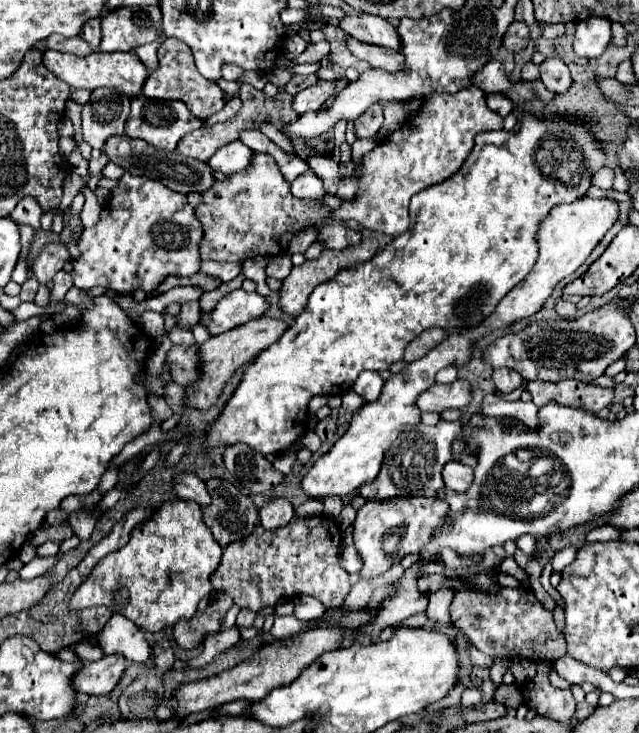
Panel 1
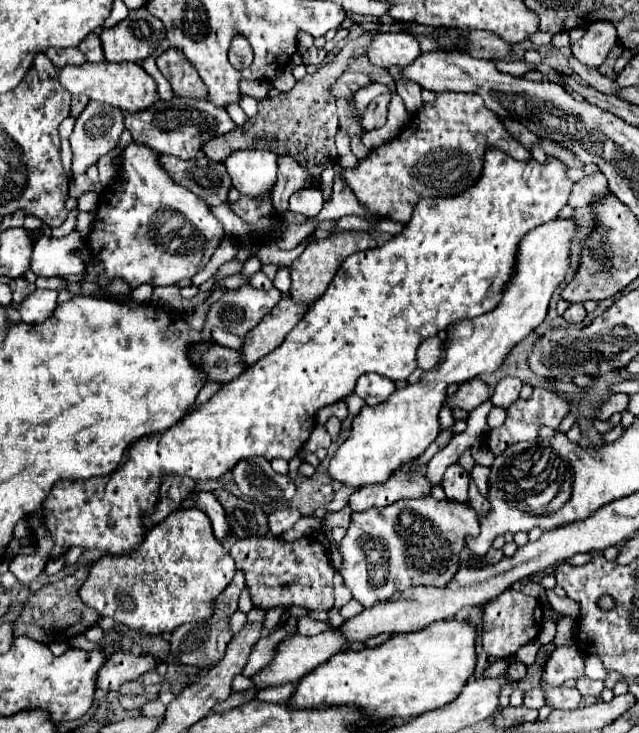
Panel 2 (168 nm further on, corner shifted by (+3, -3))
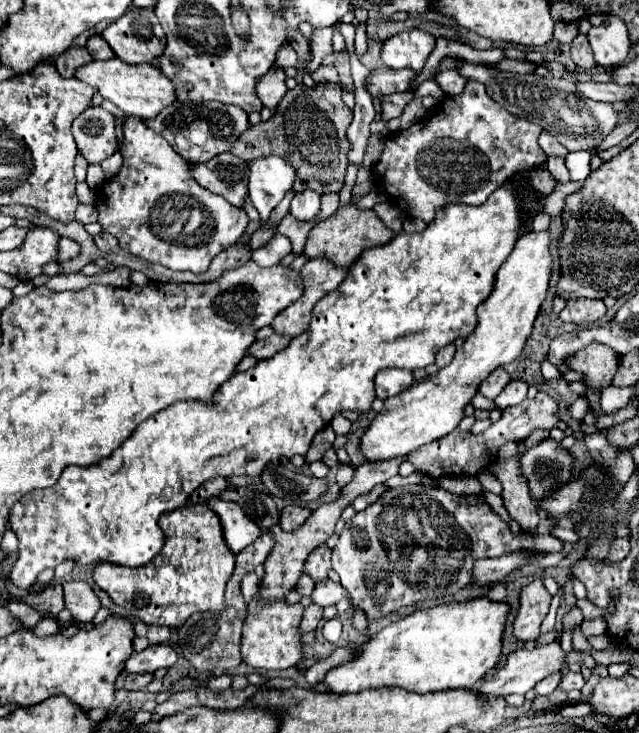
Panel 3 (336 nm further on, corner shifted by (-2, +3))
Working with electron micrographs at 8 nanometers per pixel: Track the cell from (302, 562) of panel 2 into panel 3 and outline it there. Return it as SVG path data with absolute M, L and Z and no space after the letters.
M320 544L320 546L314 548L314 552L310 552L310 556L306 558L304 572L306 572L314 582L320 582L320 580L326 580L326 578L328 578L328 572L332 570L330 554L332 554L332 550L330 550L326 544Z

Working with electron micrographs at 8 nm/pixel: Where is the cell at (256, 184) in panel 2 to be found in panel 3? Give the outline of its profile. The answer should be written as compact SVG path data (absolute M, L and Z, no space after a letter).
M262 156L262 160L248 162L248 194L256 210L260 212L262 222L268 220L268 214L292 188L294 168L284 162L280 156Z

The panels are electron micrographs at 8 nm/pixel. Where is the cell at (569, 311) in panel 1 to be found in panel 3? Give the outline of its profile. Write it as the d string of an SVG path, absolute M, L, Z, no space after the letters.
M576 298L564 306L564 310L560 312L560 318L564 322L574 322L574 324L592 324L604 314L606 314L606 306L602 300Z

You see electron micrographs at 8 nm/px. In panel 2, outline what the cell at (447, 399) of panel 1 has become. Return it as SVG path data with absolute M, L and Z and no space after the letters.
M473 378L469 382L463 382L453 398L447 398L447 406L451 408L463 408L467 412L475 410L479 404L489 400L489 386L481 378Z

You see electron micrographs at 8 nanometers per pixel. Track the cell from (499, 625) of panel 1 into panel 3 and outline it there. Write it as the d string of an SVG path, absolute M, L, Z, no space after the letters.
M532 580L520 592L520 606L514 620L514 636L520 642L530 642L540 636L540 624L550 608L550 594L542 580Z

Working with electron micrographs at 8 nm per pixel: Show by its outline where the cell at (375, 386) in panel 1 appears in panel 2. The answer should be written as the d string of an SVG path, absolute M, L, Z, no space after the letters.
M363 374L357 380L355 394L361 396L369 406L377 406L385 402L393 392L395 392L395 382L381 376L381 374Z

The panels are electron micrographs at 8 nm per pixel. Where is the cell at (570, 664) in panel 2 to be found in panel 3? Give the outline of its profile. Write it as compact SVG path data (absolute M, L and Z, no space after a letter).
M560 672L558 674L550 674L550 676L546 676L544 680L540 680L536 686L534 686L534 690L538 692L538 694L552 694L554 690L556 690L556 686L560 684Z

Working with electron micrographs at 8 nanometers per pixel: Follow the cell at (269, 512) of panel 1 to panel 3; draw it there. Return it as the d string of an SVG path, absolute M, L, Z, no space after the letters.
M286 506L280 514L280 528L286 530L286 532L292 532L294 528L302 526L304 520L310 516L310 510L308 508L302 508L302 506Z

